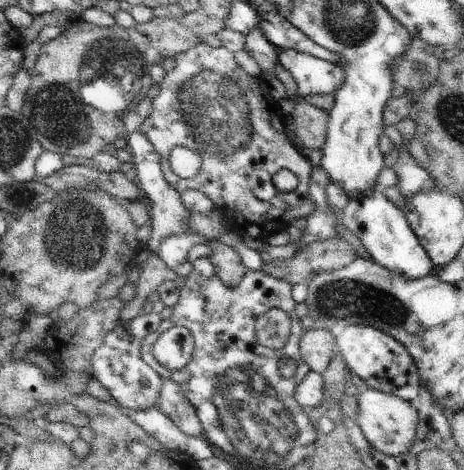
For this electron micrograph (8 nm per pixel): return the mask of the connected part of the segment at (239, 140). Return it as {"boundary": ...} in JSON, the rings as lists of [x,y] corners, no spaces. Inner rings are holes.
{"boundary":[[[201,43],[186,53],[178,53],[173,60],[176,61],[176,67],[166,72],[166,77],[159,83],[160,93],[153,99],[154,109],[140,130],[160,154],[162,173],[168,185],[178,192],[187,189],[202,191],[222,212],[224,224],[238,231],[242,237],[250,234],[258,240],[266,241],[270,235],[286,230],[288,222],[298,218],[308,219],[315,211],[315,205],[309,197],[309,183],[314,167],[307,157],[292,146],[284,128],[286,114],[280,107],[280,101],[272,97],[271,87],[267,80],[262,75],[250,76],[246,73],[234,60],[234,52],[224,46],[214,48]],[[182,145],[192,146],[203,156],[202,167],[198,175],[193,178],[182,179],[170,167],[169,159],[172,150]],[[256,169],[264,169],[266,173],[270,173],[270,177],[278,173],[280,169],[289,169],[298,177],[298,187],[290,193],[277,190],[270,201],[259,199],[248,183],[251,173],[254,173]]]}

